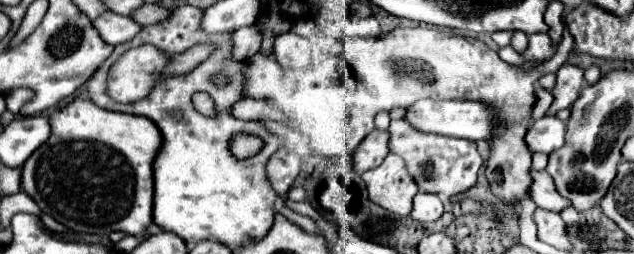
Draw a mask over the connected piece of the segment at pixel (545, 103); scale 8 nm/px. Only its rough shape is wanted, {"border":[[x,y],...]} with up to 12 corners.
{"border":[[535,86],[535,100],[531,120],[539,120],[547,114],[551,92]]}

